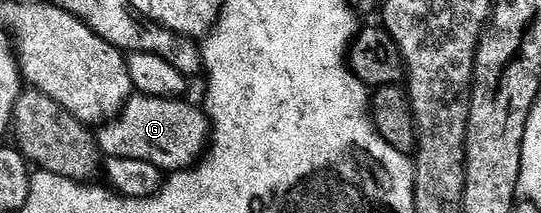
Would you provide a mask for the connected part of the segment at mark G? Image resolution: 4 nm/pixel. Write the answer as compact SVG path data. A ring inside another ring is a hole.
M135 93L126 101L121 114L97 131L99 150L106 158L124 157L128 160L147 161L163 172L189 170L207 153L212 142L212 123L201 105L193 106L186 101L177 98L150 98L147 94Z

